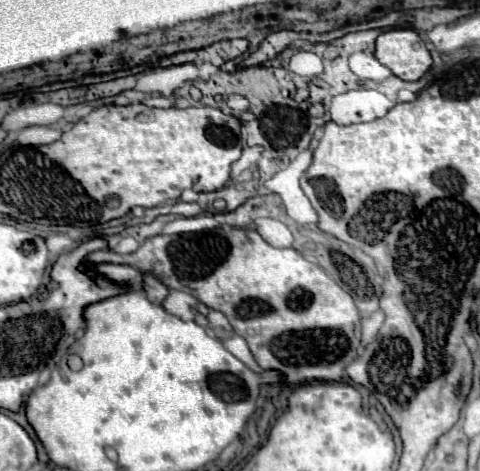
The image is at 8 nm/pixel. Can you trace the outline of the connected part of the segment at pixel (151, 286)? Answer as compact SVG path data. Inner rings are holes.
M144 273L144 291L146 291L148 299L150 299L154 305L162 305L162 301L164 301L166 295L170 293L170 287L166 287L164 283L160 283L160 279L156 279L156 275Z

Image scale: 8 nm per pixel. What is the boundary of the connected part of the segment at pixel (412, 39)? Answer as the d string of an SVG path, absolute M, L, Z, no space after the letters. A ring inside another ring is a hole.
M414 29L384 31L376 39L376 57L404 81L418 81L432 67L432 55Z

